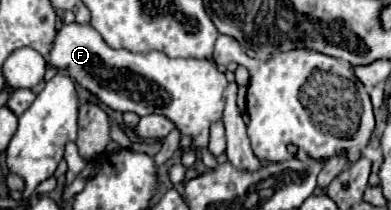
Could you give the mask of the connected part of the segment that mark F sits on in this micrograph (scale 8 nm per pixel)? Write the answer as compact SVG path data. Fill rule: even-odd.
M64 24L54 40L50 52L50 62L62 74L68 74L78 84L96 94L106 106L120 112L164 114L184 136L194 136L194 146L200 146L204 156L204 166L214 170L216 158L208 152L208 130L210 124L222 118L224 112L224 90L228 80L218 72L214 60L174 60L164 52L132 54L124 50L114 50L104 44L102 36L90 24Z

